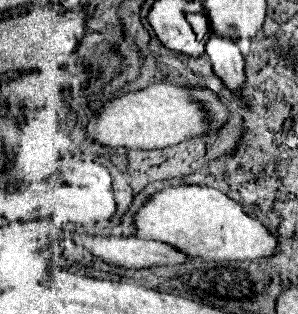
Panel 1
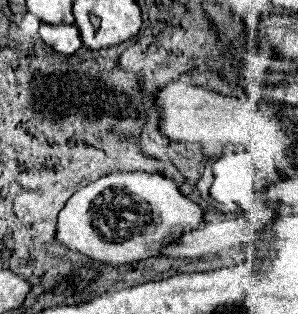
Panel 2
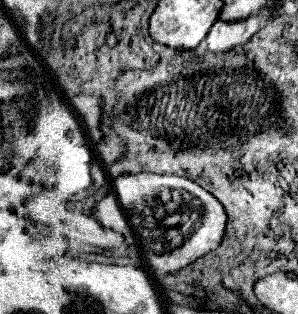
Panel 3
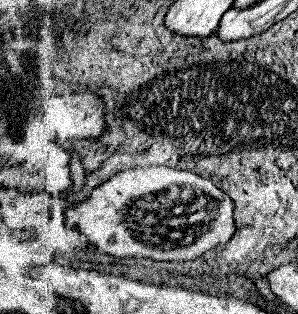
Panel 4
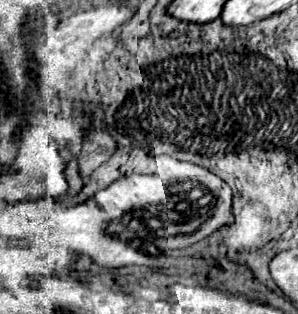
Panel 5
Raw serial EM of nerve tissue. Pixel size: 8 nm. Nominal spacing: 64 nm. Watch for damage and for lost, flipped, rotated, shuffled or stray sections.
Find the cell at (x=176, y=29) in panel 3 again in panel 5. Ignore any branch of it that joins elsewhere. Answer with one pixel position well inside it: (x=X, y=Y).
(x=201, y=1)

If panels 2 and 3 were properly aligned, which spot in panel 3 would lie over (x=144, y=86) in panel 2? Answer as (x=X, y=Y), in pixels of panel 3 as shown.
(x=138, y=93)

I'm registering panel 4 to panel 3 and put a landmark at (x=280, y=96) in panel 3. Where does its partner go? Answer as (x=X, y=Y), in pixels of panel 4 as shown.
(x=286, y=93)

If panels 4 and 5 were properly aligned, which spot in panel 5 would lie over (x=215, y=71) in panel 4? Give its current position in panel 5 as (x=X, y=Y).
(x=214, y=61)

